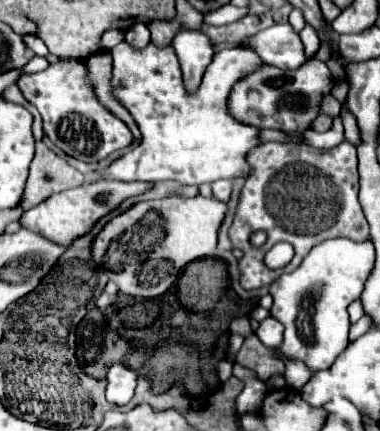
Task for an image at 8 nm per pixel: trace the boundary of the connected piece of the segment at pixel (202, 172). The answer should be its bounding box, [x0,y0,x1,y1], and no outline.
[101,41,263,185]

